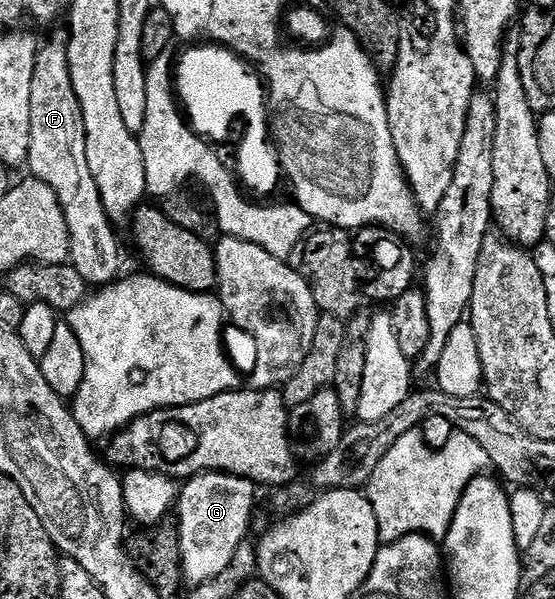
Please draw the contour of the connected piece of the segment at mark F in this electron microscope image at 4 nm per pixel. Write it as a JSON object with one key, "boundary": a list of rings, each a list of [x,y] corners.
{"boundary":[[[66,30],[55,31],[51,40],[44,42],[39,48],[37,65],[33,69],[33,89],[29,92],[29,153],[26,166],[31,167],[30,174],[45,181],[49,189],[57,193],[57,201],[61,201],[65,225],[69,225],[71,266],[77,269],[77,273],[81,273],[81,277],[85,277],[87,284],[106,285],[120,278],[123,255],[119,252],[119,239],[115,236],[116,224],[105,213],[105,205],[101,205],[101,193],[97,193],[97,181],[93,181],[93,173],[89,173],[89,157],[85,157],[85,117],[81,114],[81,101],[77,101],[77,93],[73,93],[67,37]]]}

